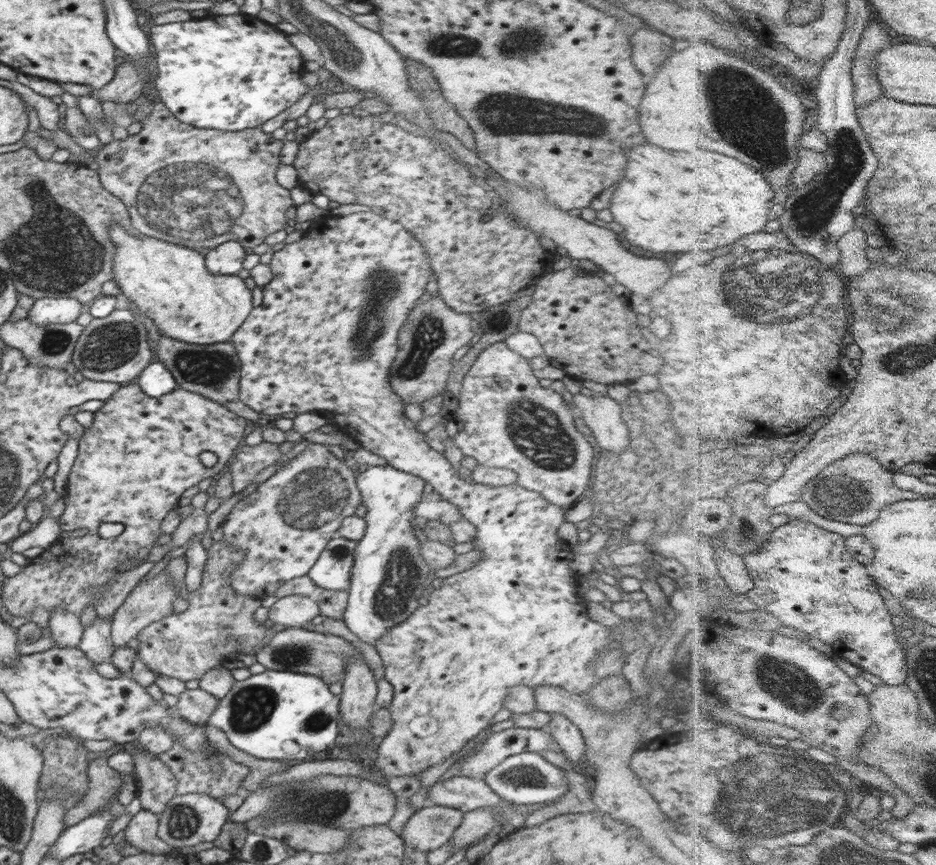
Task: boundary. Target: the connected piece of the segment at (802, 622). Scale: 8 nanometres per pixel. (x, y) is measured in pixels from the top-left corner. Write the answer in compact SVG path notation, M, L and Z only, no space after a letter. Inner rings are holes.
M795 519L794 522L774 530L766 549L746 555L744 560L756 581L756 588L748 594L748 598L757 604L759 610L774 614L784 625L808 634L813 640L821 639L832 646L833 652L843 655L858 668L880 677L886 684L907 684L910 675L908 654L898 642L892 612L878 588L879 584L868 572L870 567L850 553L846 537L812 522Z

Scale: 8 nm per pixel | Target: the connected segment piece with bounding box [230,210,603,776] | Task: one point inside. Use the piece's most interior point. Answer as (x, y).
(323, 339)

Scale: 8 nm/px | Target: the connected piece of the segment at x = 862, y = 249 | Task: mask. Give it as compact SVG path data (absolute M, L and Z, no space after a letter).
M858 223L855 230L841 239L842 271L847 279L861 277L871 271L873 262L868 259L868 235L863 225Z

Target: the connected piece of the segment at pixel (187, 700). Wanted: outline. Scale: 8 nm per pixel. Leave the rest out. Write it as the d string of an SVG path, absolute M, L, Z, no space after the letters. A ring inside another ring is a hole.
M186 689L177 696L178 704L174 707L182 719L194 724L205 725L219 703L219 698L209 692L196 689Z

